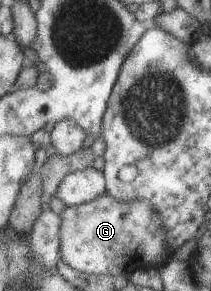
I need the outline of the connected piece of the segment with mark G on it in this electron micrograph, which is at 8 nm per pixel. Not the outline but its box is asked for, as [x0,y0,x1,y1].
[60,192,173,275]

